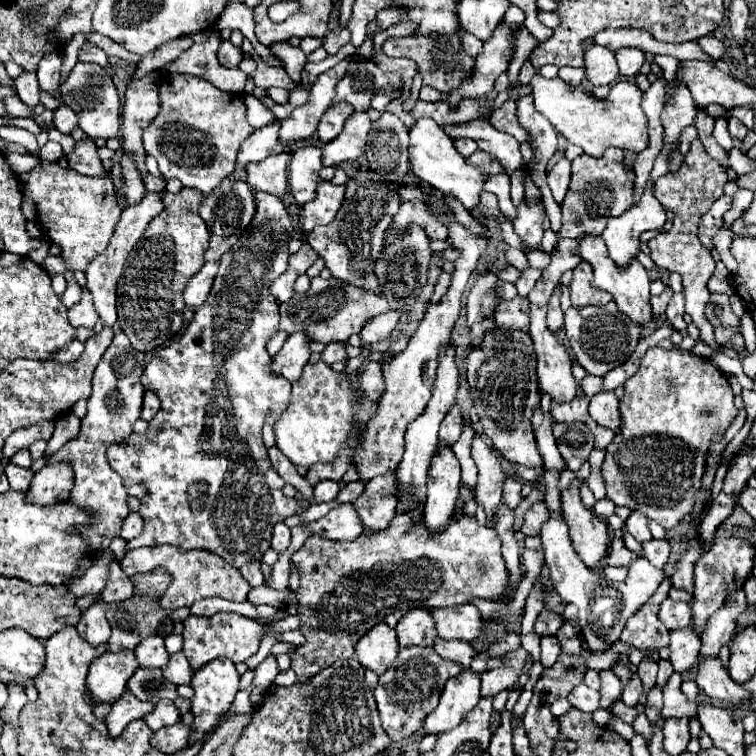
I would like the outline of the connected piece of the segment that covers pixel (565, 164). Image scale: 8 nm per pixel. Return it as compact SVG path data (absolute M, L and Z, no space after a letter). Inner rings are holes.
M562 157L548 169L548 187L552 189L552 195L558 203L562 203L568 191L568 183L570 183L570 161Z

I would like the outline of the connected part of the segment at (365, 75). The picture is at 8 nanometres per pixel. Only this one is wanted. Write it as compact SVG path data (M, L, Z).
M368 59L362 61L352 61L348 67L348 73L344 79L340 79L336 87L336 97L334 103L348 101L356 111L368 111L370 101L386 85L392 85L396 91L400 87L402 79L396 73L382 73L378 65L374 65Z

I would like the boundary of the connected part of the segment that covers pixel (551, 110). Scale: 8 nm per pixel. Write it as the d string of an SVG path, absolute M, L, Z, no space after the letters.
M536 75L530 85L534 87L532 97L536 101L536 111L542 113L570 143L582 147L586 155L602 157L608 147L618 147L618 149L634 151L634 153L640 153L640 151L644 151L648 147L648 119L646 119L646 115L642 111L642 91L638 89L636 83L632 83L632 81L618 81L610 89L610 101L596 99L592 93L586 93L582 87L570 89L560 77L544 79L542 75Z

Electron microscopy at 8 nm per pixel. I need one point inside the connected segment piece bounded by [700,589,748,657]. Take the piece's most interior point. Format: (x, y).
(720, 627)

